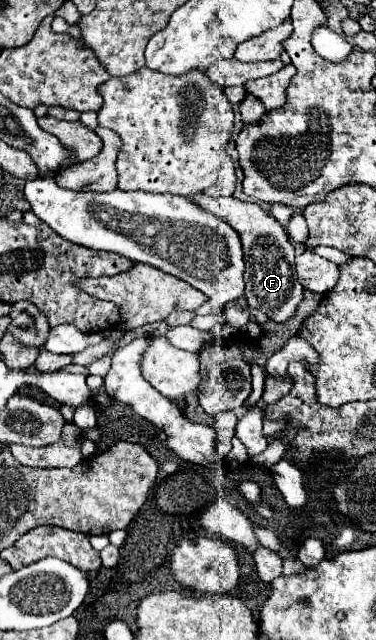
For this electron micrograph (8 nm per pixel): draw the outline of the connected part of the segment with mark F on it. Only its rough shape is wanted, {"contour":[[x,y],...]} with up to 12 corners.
{"contour":[[194,201],[240,235],[248,305],[286,323],[304,299],[294,245],[256,203]]}

